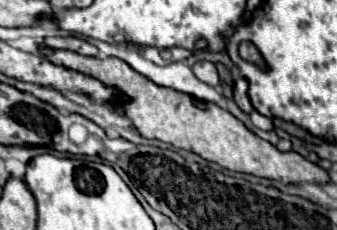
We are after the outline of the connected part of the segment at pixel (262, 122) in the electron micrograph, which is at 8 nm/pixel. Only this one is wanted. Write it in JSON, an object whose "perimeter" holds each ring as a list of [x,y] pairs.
{"perimeter":[[[252,111],[252,113],[250,113],[250,119],[252,119],[252,123],[254,123],[258,129],[264,129],[264,131],[274,129],[272,119],[270,119],[270,117],[264,117],[264,115],[258,113],[258,111]]]}

